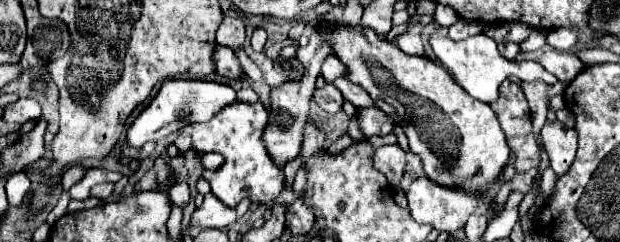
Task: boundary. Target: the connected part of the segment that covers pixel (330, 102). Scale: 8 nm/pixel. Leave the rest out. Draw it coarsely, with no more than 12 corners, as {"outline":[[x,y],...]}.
{"outline":[[331,83],[315,89],[313,99],[329,115],[339,113],[343,97]]}

